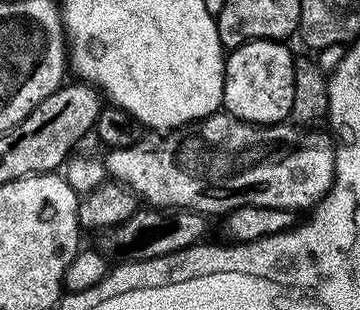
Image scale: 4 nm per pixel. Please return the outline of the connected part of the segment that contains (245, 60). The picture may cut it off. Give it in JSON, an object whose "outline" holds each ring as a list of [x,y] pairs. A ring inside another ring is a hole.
{"outline":[[[249,39],[247,43],[243,43],[241,47],[233,47],[227,52],[224,61],[224,101],[223,110],[227,114],[238,117],[247,123],[257,123],[263,127],[268,127],[272,123],[283,123],[291,116],[292,106],[294,105],[294,55],[287,51],[283,42],[274,39]]]}

